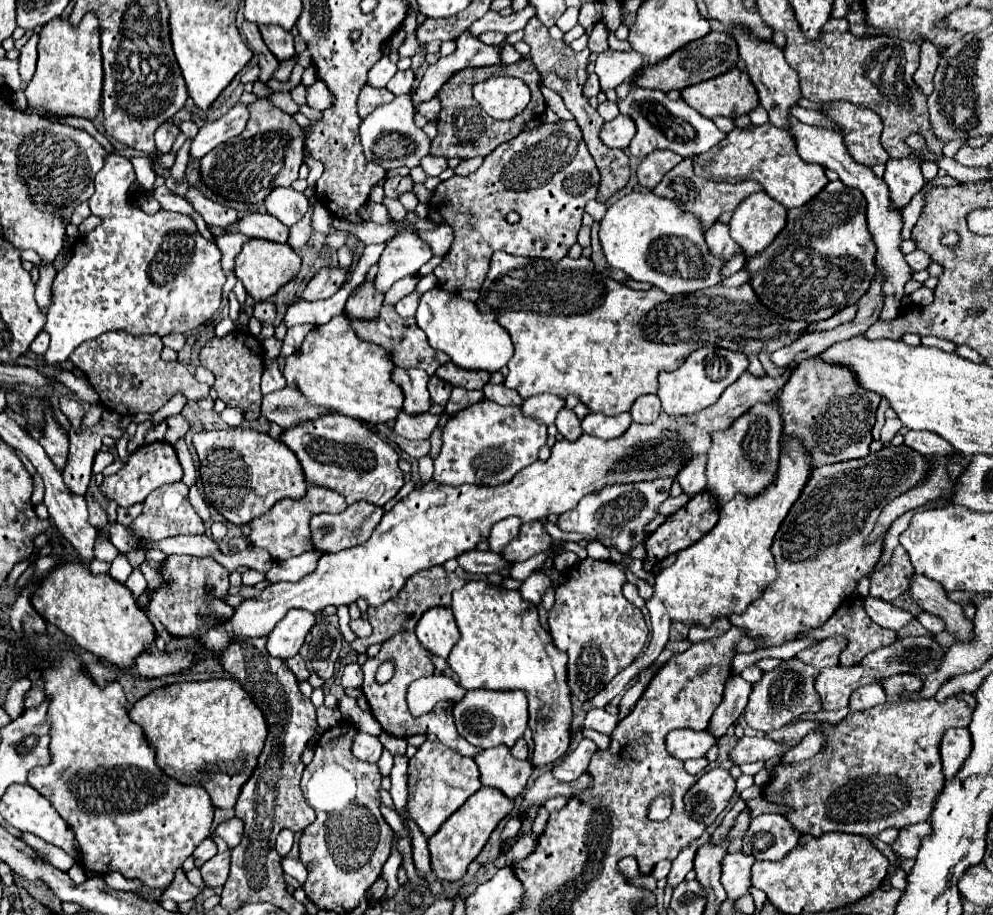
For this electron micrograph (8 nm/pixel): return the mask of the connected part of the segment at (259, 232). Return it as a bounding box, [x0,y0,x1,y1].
[211,212,289,244]

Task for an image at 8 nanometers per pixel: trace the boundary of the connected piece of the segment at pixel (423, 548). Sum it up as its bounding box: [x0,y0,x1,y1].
[201,364,795,654]

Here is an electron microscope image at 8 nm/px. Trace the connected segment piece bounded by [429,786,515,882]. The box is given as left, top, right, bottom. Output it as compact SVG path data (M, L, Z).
M479 788L473 796L467 798L467 802L451 814L443 826L429 838L429 852L431 852L431 868L439 876L439 880L445 882L457 882L467 872L467 866L481 854L485 844L489 842L489 836L497 828L497 824L511 814L515 802L503 792L495 788Z

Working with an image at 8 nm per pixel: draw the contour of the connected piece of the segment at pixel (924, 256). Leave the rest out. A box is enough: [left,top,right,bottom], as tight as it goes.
[905,250,933,272]

